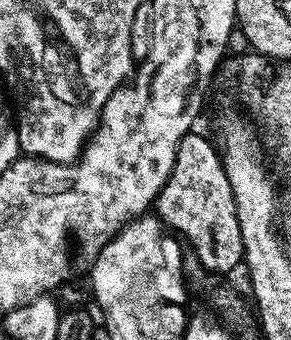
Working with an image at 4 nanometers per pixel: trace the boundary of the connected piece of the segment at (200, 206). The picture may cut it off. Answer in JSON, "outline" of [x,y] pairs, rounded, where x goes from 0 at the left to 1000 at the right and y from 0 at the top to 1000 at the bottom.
{"outline":[[[684,385],[639,394],[612,421],[605,476],[584,503],[574,538],[550,562],[550,576],[529,594],[529,615],[553,653],[588,682],[595,674],[598,682],[622,685],[615,694],[663,721],[680,762],[718,800],[784,809],[794,806],[794,791],[828,788],[838,765],[838,718],[832,715],[832,679],[818,668],[804,574],[790,562],[790,526],[777,526],[770,476],[756,471],[746,429],[732,418],[725,426]]]}

